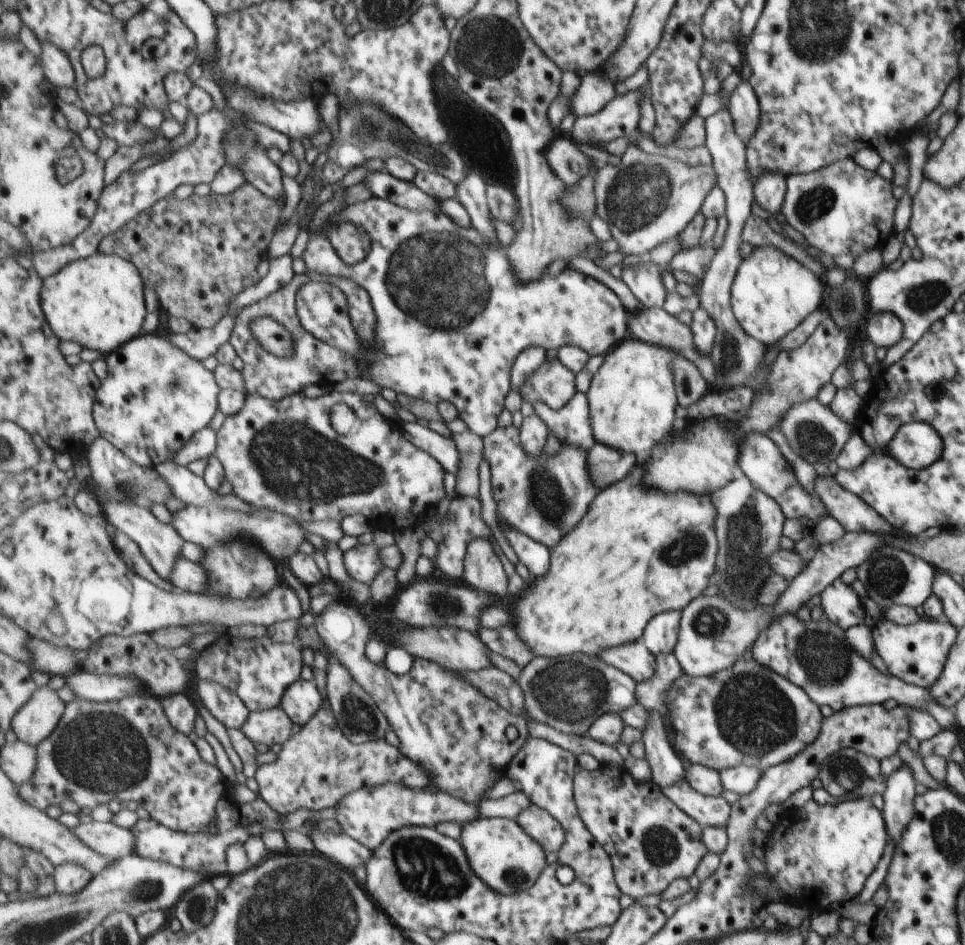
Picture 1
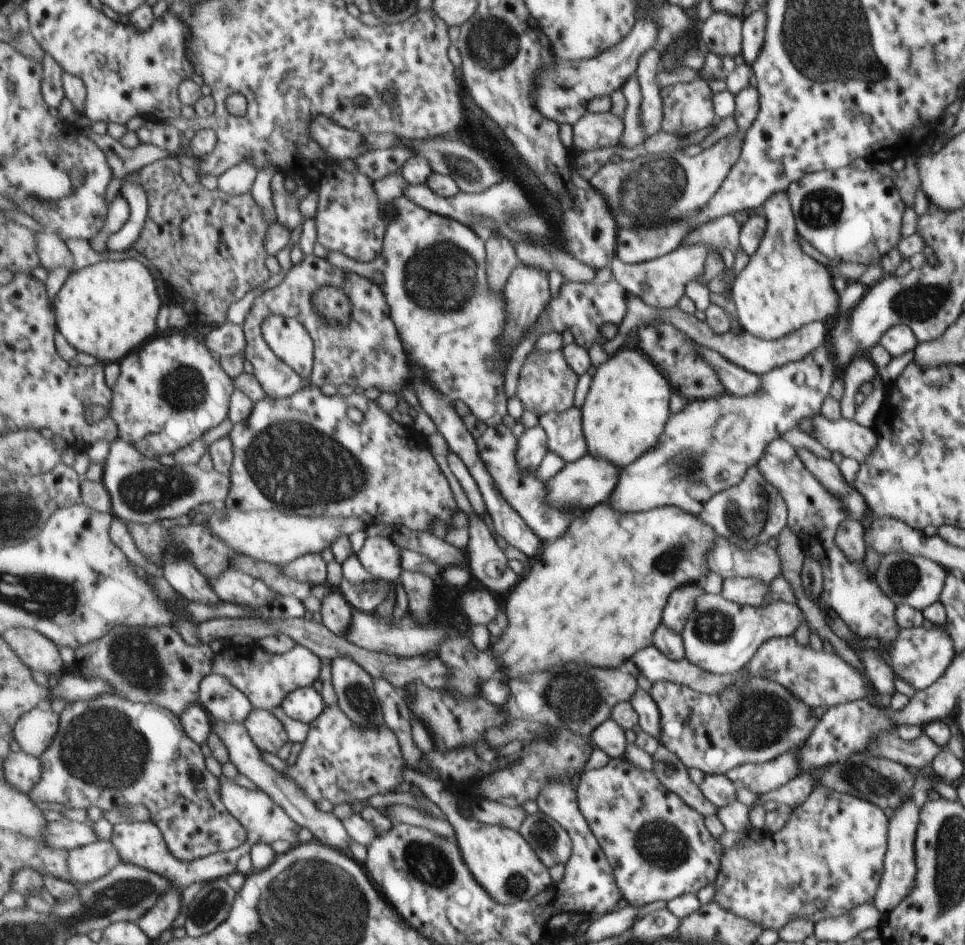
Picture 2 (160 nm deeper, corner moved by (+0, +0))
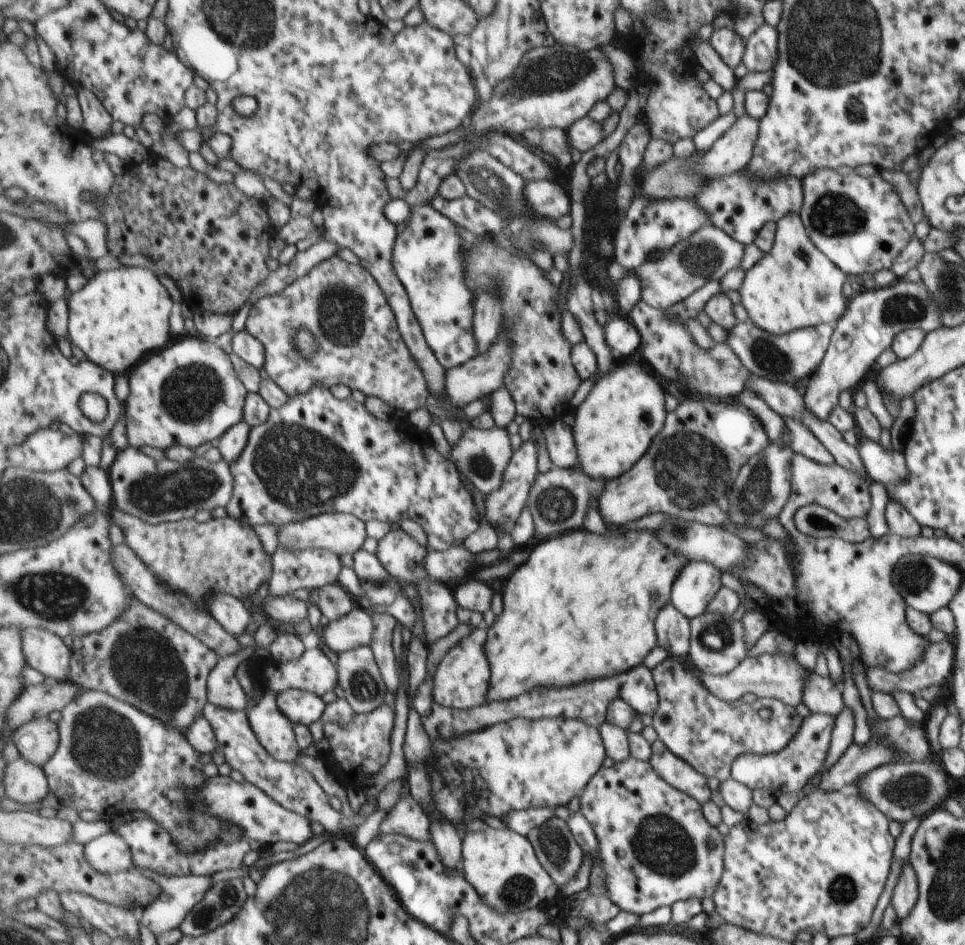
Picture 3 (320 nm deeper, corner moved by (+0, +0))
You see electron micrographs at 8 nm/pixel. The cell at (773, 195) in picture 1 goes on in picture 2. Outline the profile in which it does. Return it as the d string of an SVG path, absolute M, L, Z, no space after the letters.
M775 192L769 196L759 208L764 216L766 228L755 252L747 258L746 268L734 274L729 298L733 301L736 309L737 324L747 334L761 340L777 340L791 332L804 327L805 324L814 321L823 322L831 318L831 314L837 312L837 294L831 286L829 272L813 260L807 254L801 252L795 232L795 214L792 213L791 200L785 192Z

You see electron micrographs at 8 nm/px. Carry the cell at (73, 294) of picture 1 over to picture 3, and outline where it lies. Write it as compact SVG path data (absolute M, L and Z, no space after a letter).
M141 267L98 271L81 290L69 294L68 329L73 344L115 375L129 374L149 354L164 349L173 335L171 313L176 302L160 277Z

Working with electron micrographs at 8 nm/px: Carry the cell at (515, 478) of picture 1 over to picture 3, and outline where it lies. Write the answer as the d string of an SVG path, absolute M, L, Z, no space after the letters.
M496 426L490 429L469 427L464 430L459 442L450 450L451 460L483 496L499 491L503 487L504 472L510 466L513 455L511 435L506 429Z

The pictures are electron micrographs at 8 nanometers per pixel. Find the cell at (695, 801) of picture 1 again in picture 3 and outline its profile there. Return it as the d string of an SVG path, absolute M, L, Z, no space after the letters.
M659 739L652 742L651 758L648 761L652 768L673 788L688 793L700 805L709 800L710 792L706 778L693 770L692 765L671 754Z

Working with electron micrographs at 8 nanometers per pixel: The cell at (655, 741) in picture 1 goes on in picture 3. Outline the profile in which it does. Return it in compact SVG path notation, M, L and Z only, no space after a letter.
M639 665L623 674L620 696L638 714L652 714L658 703L650 668Z

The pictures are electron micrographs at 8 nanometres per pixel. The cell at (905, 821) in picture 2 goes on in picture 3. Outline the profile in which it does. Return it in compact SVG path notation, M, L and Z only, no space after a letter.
M905 864L890 898L897 920L900 921L912 911L918 898L919 885L916 883L916 873L911 865Z

